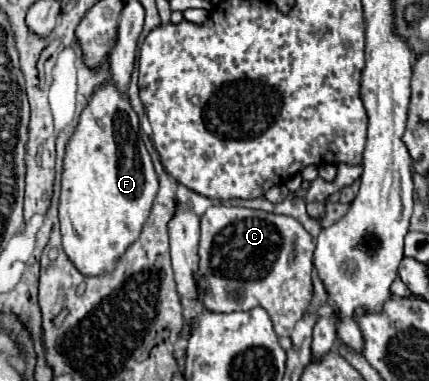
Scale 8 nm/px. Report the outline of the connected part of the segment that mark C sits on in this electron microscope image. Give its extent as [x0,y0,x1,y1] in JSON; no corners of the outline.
[198,204,314,336]

